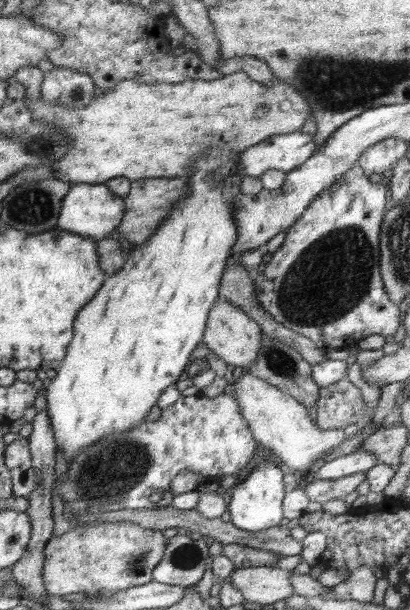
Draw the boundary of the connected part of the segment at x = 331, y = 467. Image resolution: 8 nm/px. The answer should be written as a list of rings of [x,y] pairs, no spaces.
[[[358,450],[348,455],[339,456],[310,475],[307,475],[307,481],[313,480],[337,480],[345,478],[359,472],[367,472],[371,467],[378,463],[377,456],[367,450]]]

